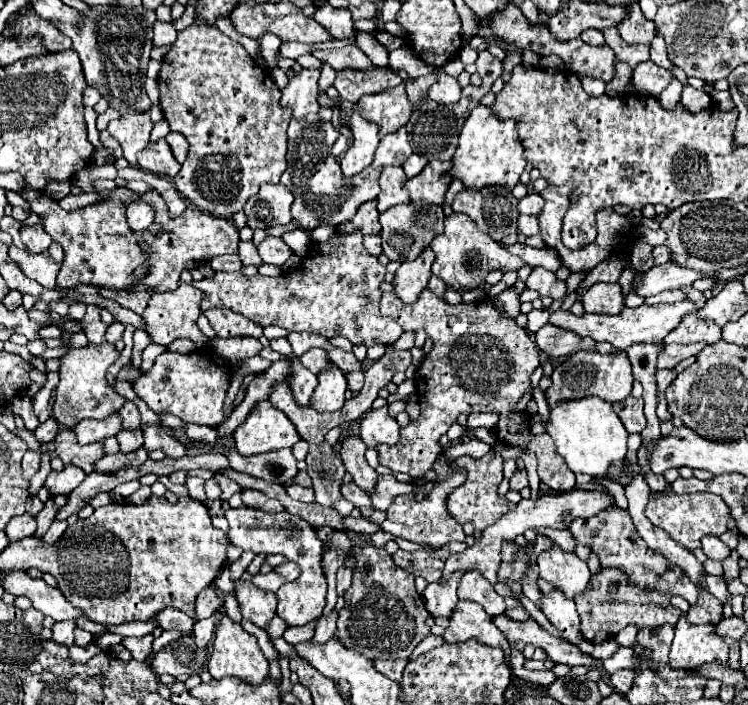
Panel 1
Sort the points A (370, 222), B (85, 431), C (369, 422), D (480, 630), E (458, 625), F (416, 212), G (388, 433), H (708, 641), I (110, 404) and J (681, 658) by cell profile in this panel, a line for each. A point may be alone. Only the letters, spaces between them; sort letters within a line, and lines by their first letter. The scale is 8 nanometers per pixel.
A
B
C G
D E
F
H J
I

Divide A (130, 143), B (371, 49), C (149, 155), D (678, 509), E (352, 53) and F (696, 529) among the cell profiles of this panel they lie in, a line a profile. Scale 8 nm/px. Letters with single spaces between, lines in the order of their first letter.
A
B
C
D F
E

